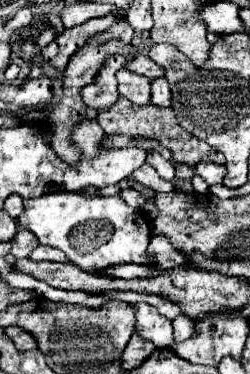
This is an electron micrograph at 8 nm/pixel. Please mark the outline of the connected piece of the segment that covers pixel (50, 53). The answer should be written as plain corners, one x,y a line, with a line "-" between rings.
99,16
95,20
89,20
87,24
81,24
81,26
75,26
71,30
65,30
51,44
47,44
41,50
41,54
55,68
65,68
67,62
69,62
69,58
79,48
83,48
87,44
89,36
105,32
107,28
111,28
117,22
119,22
119,16

